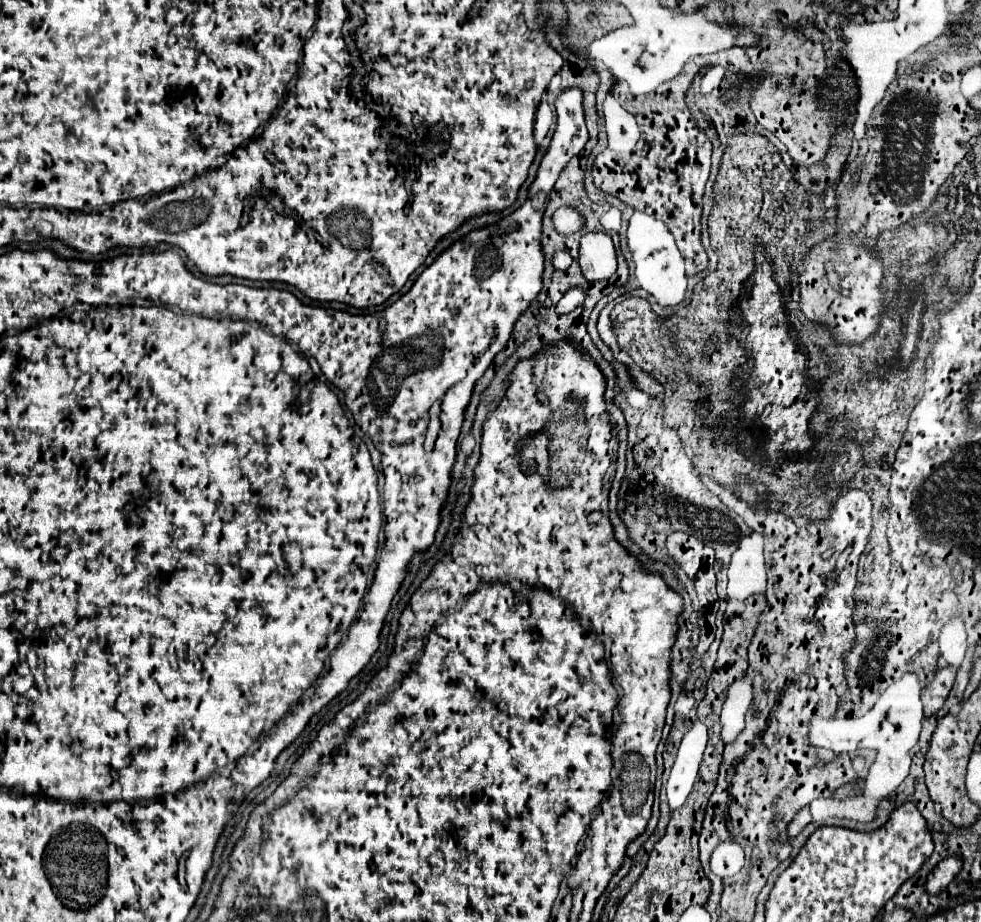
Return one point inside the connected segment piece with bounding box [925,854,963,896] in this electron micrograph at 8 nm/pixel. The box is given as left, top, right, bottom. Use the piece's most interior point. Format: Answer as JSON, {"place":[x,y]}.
{"place":[942,875]}

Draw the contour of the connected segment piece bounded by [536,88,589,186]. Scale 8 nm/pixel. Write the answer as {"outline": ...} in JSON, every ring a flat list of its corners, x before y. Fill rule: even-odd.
{"outline":[[567,88,555,100,557,128,553,132,551,144,539,164,536,176,536,179,547,181,545,182,547,186,557,181,565,164,583,150,589,138,585,120,583,120,581,100,583,100,583,94,579,88]]}

